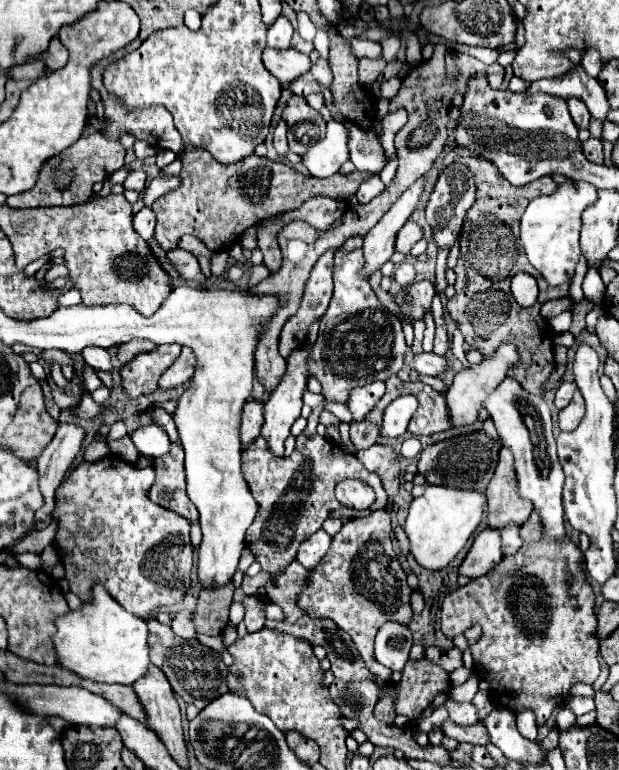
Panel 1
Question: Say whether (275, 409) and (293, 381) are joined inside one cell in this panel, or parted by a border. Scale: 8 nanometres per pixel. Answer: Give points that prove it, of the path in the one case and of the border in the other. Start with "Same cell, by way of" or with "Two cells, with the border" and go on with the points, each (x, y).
Same cell, by way of (286, 395)

